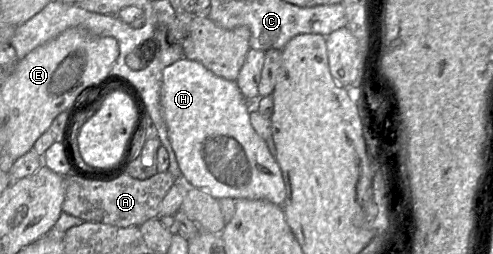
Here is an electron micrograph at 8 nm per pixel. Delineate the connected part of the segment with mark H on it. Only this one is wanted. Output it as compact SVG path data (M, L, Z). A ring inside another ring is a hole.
M185 57L163 70L160 103L168 137L181 170L183 183L198 188L216 199L263 199L283 206L285 183L279 164L267 143L250 123L251 104L242 95L236 81L221 78L201 63Z

